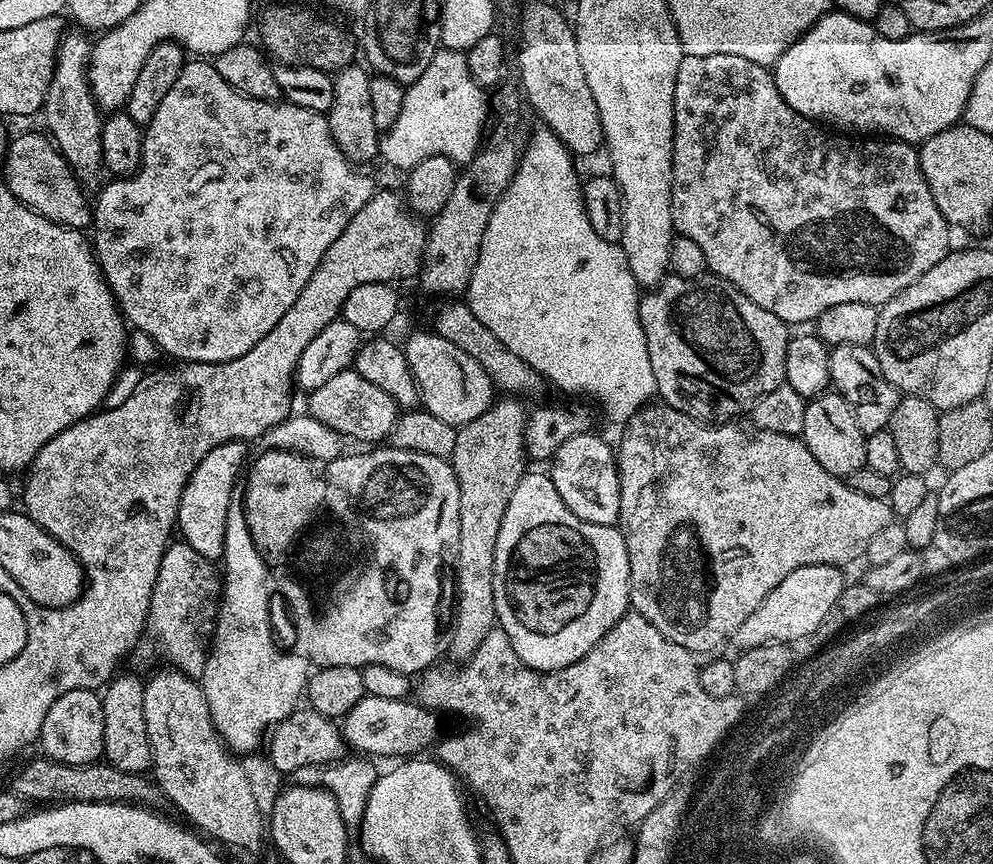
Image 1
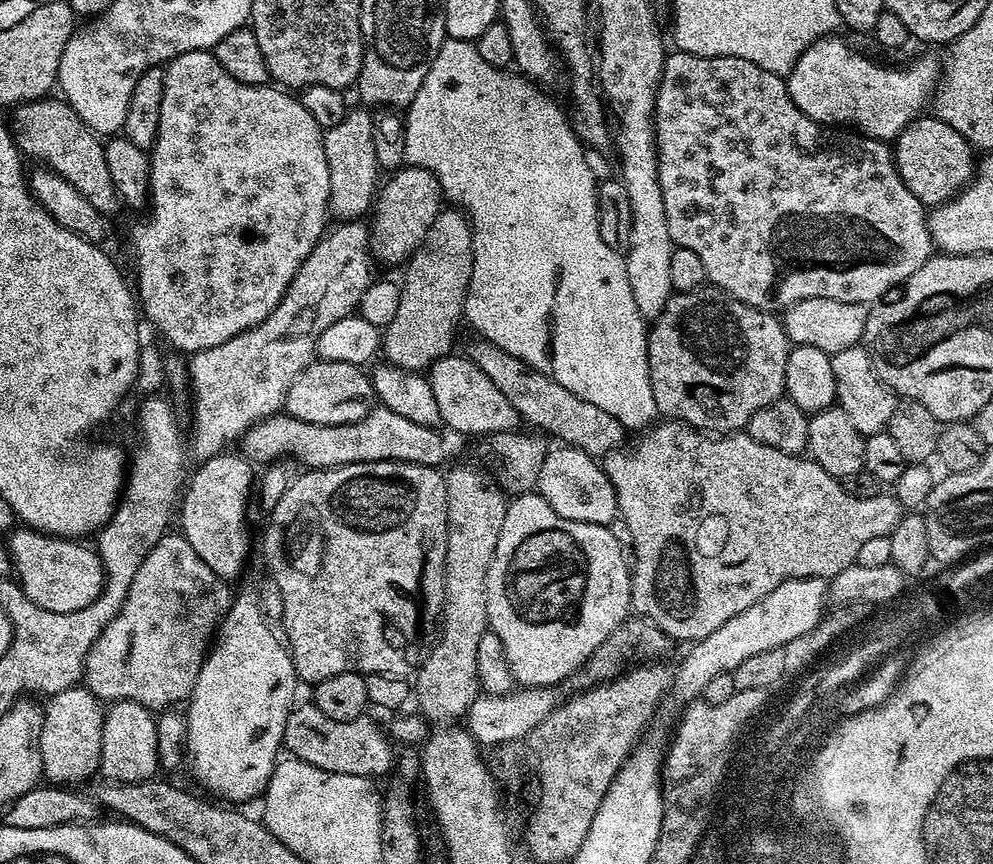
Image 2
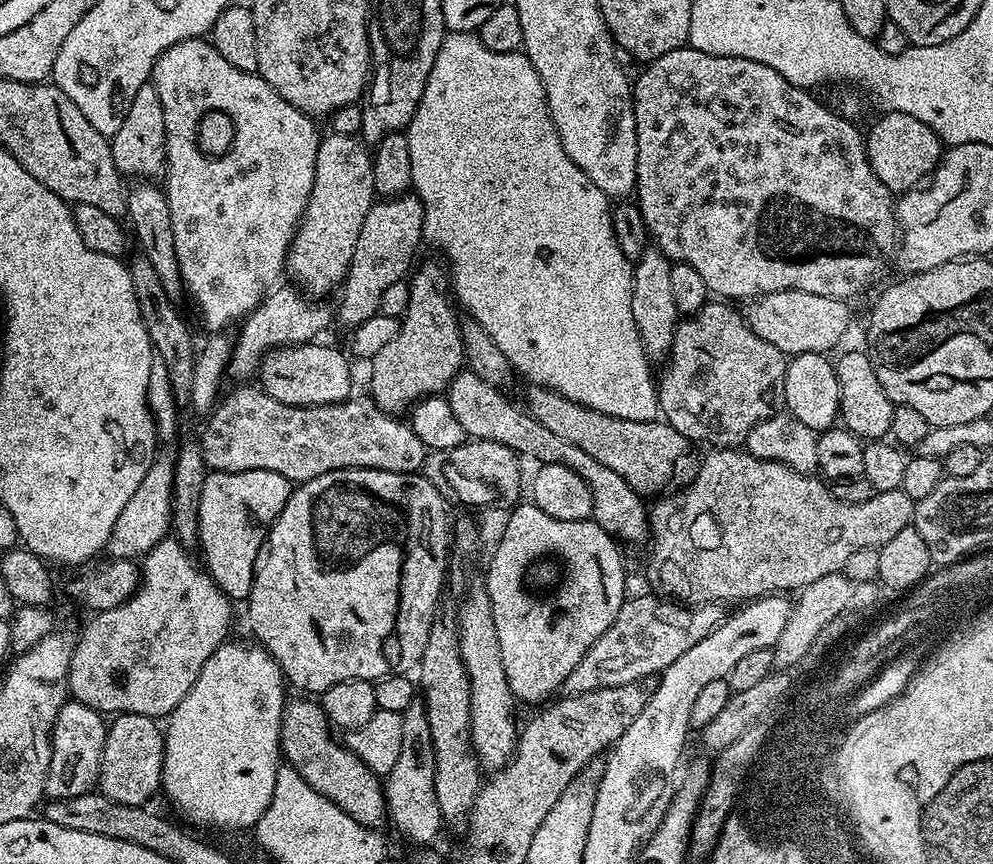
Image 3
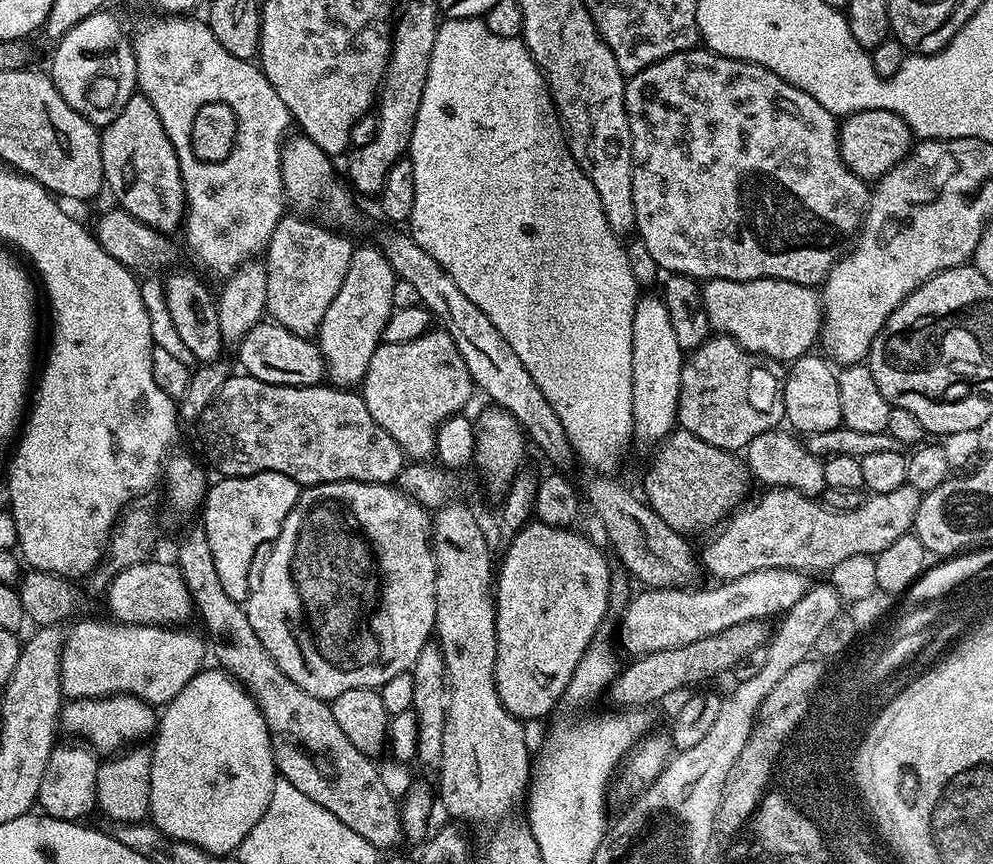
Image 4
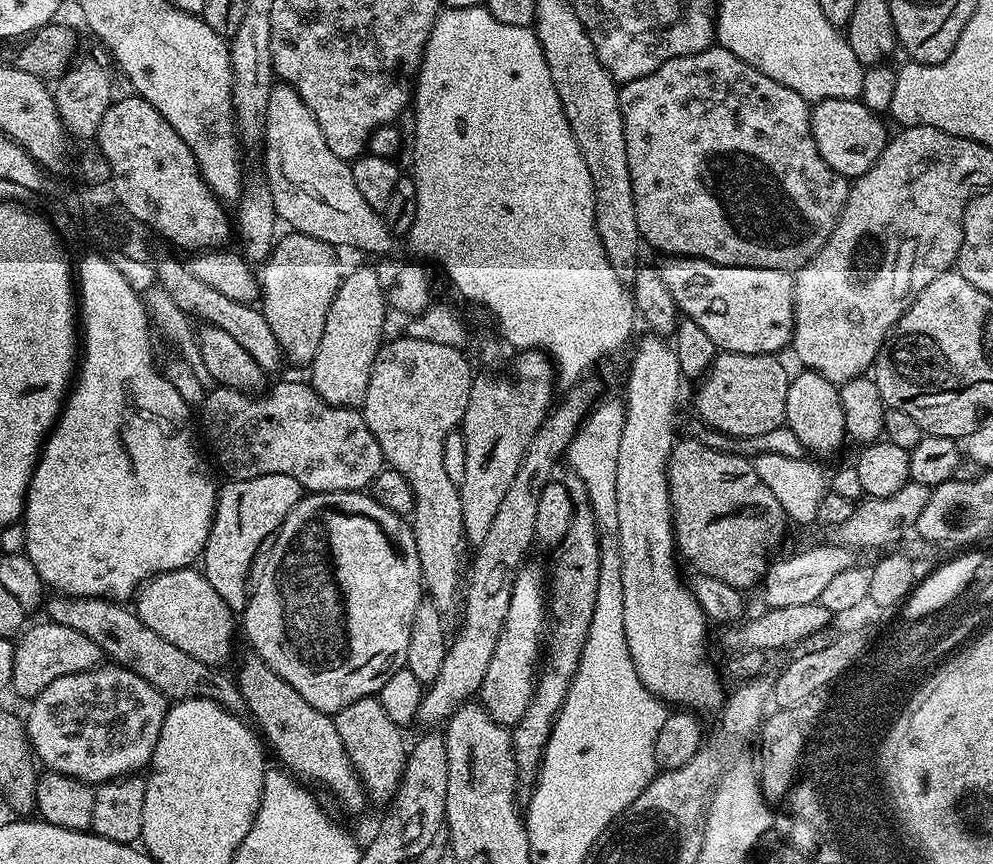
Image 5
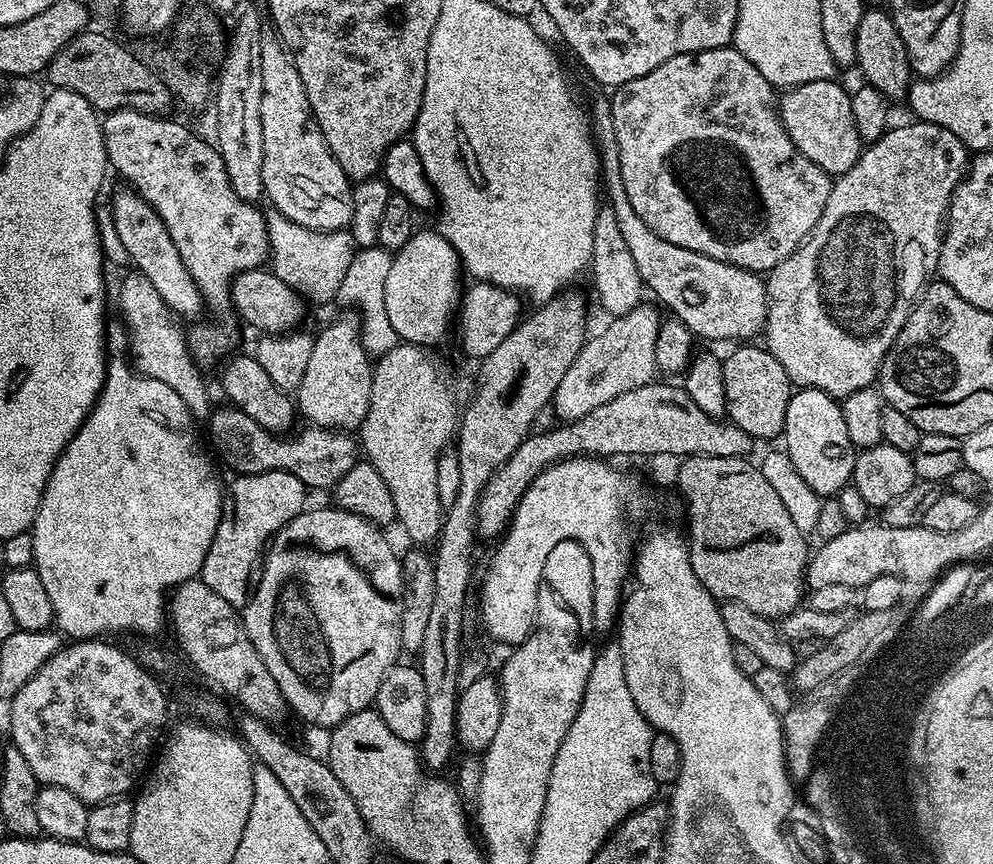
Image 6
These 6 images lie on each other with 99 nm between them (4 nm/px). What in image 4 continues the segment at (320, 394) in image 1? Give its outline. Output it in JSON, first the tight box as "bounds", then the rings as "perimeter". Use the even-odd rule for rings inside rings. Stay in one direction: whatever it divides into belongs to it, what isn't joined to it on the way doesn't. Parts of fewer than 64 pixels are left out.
{"bounds":[238,322,326,388],"perimeter":[[[261,322],[252,327],[246,338],[240,341],[238,351],[244,359],[243,371],[262,382],[301,388],[307,384],[319,384],[326,376],[319,343],[307,336],[294,334],[275,322]]]}

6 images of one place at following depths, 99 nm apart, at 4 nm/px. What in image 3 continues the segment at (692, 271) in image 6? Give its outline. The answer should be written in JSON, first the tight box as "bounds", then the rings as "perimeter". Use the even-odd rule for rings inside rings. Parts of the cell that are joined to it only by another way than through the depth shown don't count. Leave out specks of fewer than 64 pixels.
{"bounds":[746,290,848,357],"perimeter":[[[778,290],[757,296],[747,305],[746,319],[750,330],[766,338],[785,357],[807,352],[831,353],[831,348],[848,332],[848,307],[843,300],[826,298],[822,294],[806,294],[802,290]]]}

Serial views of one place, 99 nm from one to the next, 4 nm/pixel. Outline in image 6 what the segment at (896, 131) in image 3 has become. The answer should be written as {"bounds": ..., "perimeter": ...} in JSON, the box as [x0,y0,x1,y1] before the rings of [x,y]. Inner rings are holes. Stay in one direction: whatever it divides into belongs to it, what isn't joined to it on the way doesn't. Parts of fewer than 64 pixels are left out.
{"bounds":[778,79,862,178],"perimeter":[[[835,79],[822,82],[806,82],[797,88],[789,88],[779,97],[778,111],[786,134],[798,146],[814,166],[818,166],[835,178],[850,170],[858,162],[862,151],[862,141],[858,126],[854,126],[854,110],[849,89],[836,84]]]}

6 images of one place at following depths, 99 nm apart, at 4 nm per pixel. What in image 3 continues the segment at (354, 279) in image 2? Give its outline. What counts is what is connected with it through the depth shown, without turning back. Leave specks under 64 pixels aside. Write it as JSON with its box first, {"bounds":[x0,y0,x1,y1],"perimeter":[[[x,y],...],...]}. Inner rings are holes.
{"bounds":[228,287,328,382],"perimeter":[[[295,287],[279,288],[269,291],[258,307],[253,312],[249,312],[239,325],[240,337],[238,335],[235,337],[232,361],[228,364],[229,377],[237,376],[240,379],[237,381],[240,382],[247,381],[244,380],[247,376],[255,377],[259,373],[262,361],[273,350],[315,341],[319,337],[316,335],[327,326],[328,312],[322,305],[312,301],[315,299],[309,298]]]}

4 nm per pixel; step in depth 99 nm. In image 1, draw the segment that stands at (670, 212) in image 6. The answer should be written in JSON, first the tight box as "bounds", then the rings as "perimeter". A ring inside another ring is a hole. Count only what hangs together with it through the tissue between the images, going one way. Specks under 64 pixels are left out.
{"bounds":[672,54,950,326],"perimeter":[[[738,54],[684,55],[682,62],[678,66],[678,82],[674,86],[674,150],[672,151],[673,229],[679,235],[690,238],[692,242],[698,242],[698,246],[702,246],[702,250],[706,254],[708,272],[711,275],[721,276],[723,280],[730,282],[738,290],[742,290],[742,294],[746,294],[746,298],[750,298],[750,302],[758,302],[758,306],[762,306],[762,310],[770,310],[770,314],[774,314],[779,320],[783,320],[789,326],[804,324],[807,320],[812,320],[812,322],[819,321],[821,314],[826,310],[830,310],[830,306],[842,306],[842,302],[882,305],[890,298],[897,296],[902,290],[906,290],[906,286],[910,286],[918,278],[922,278],[922,274],[926,274],[926,270],[930,270],[930,266],[937,264],[950,251],[950,245],[948,245],[950,225],[946,222],[946,218],[942,218],[942,210],[938,210],[938,202],[934,202],[934,194],[930,194],[930,186],[926,186],[926,178],[920,169],[919,151],[913,145],[905,144],[902,140],[893,140],[891,138],[856,138],[860,140],[851,140],[848,136],[851,135],[837,134],[835,131],[825,130],[817,121],[807,120],[802,114],[798,114],[798,110],[791,108],[786,102],[786,98],[782,98],[782,94],[776,85],[775,75],[765,65],[758,62],[750,62],[750,58],[738,58]]]}

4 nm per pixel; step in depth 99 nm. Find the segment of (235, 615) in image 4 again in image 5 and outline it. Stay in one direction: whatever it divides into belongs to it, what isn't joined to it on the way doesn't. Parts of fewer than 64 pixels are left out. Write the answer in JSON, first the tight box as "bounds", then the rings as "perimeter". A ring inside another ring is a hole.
{"bounds":[234,654,369,812],"perimeter":[[[248,654],[241,662],[240,673],[235,673],[234,679],[248,707],[248,716],[256,719],[255,727],[266,741],[271,755],[273,752],[293,777],[321,784],[326,791],[336,795],[337,802],[348,812],[360,812],[369,807],[368,793],[342,746],[342,738],[338,738],[335,719],[329,713],[314,710],[314,706],[290,686],[290,682],[278,678],[278,674],[274,674],[274,670],[255,654]]]}

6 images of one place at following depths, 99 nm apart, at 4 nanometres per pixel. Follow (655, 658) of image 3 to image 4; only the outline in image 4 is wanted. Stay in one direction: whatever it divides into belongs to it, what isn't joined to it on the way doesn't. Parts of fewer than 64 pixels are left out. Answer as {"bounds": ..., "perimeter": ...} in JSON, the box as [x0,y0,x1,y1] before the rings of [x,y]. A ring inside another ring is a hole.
{"bounds":[620,568,810,657],"perimeter":[[[771,568],[770,570],[754,570],[750,574],[742,574],[742,578],[725,580],[715,585],[717,588],[700,588],[697,592],[688,592],[687,587],[682,588],[650,588],[645,587],[631,597],[624,605],[620,616],[620,644],[629,652],[629,657],[649,656],[662,650],[674,650],[682,646],[690,646],[690,642],[698,642],[707,636],[718,634],[738,622],[751,620],[767,621],[768,616],[779,618],[806,594],[810,580],[803,572]]]}

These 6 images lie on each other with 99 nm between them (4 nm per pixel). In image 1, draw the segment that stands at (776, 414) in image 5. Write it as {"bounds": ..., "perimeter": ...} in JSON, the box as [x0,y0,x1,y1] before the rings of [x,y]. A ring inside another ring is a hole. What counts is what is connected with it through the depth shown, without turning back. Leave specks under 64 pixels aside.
{"bounds":[640,274,789,418],"perimeter":[[[675,274],[665,276],[655,288],[641,295],[640,321],[640,335],[646,338],[656,392],[671,408],[696,410],[692,408],[699,404],[712,404],[713,410],[720,415],[717,417],[736,418],[739,412],[747,413],[762,394],[770,394],[770,390],[785,383],[789,325],[770,314],[770,310],[762,310],[758,302],[750,302],[742,290],[721,276],[705,274],[693,280]]]}

